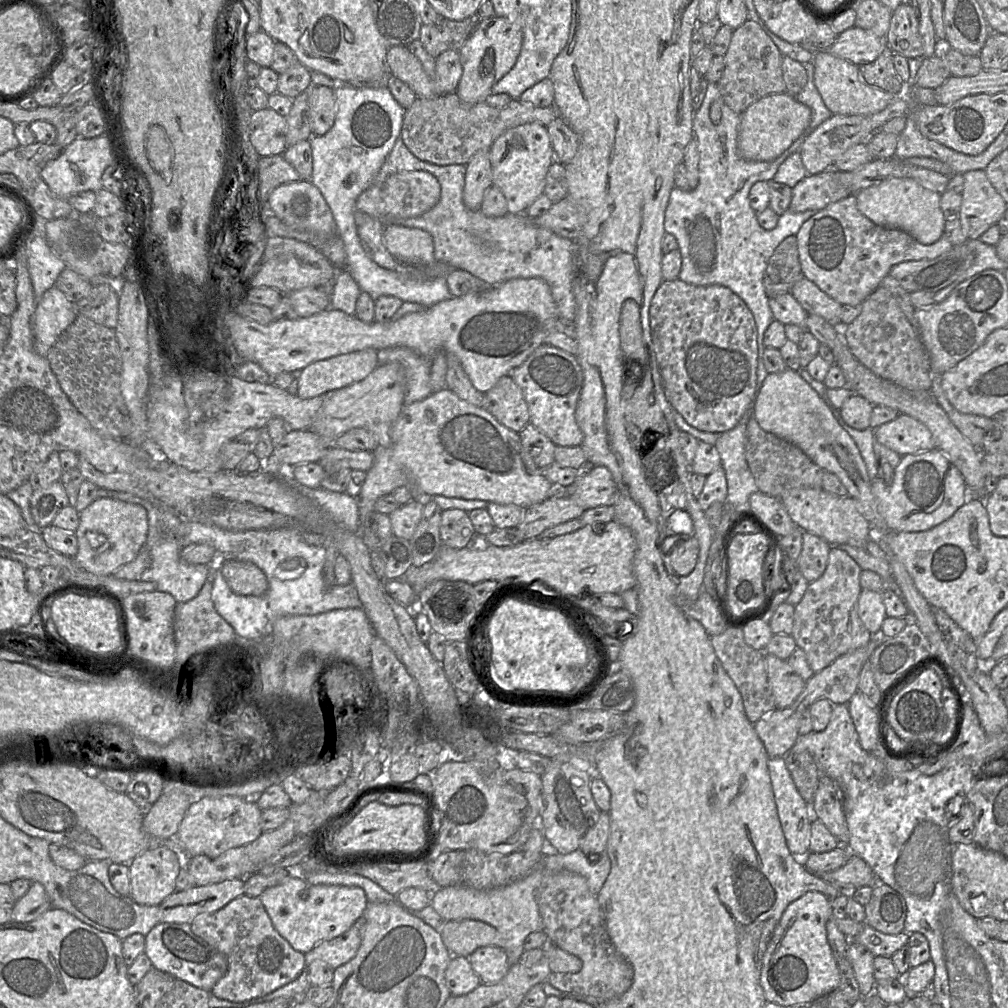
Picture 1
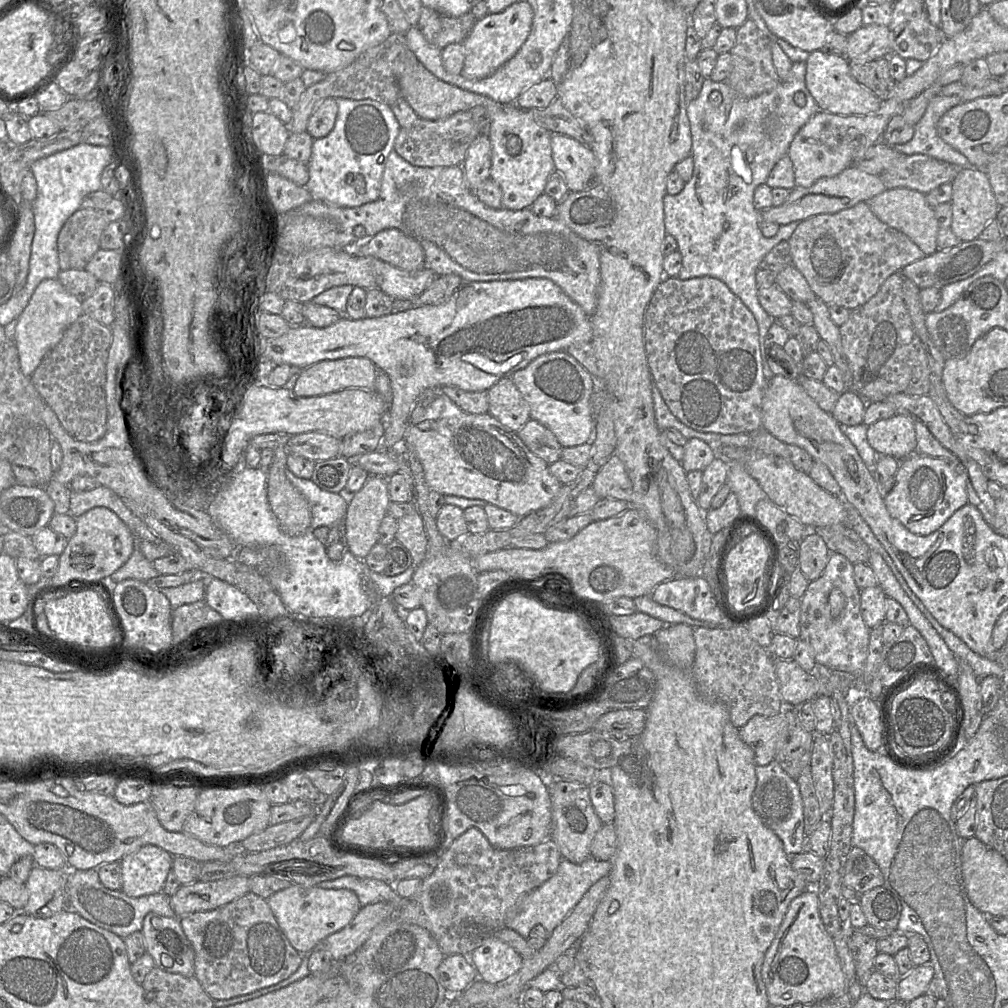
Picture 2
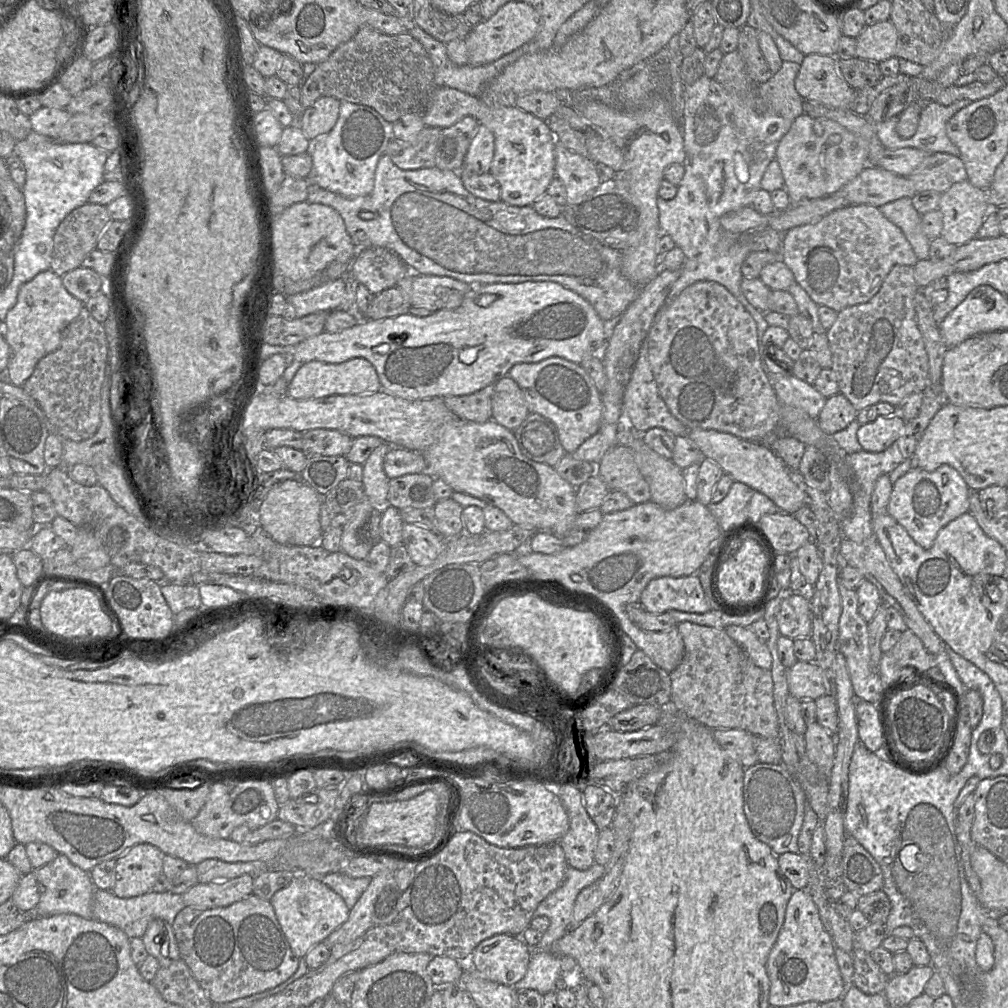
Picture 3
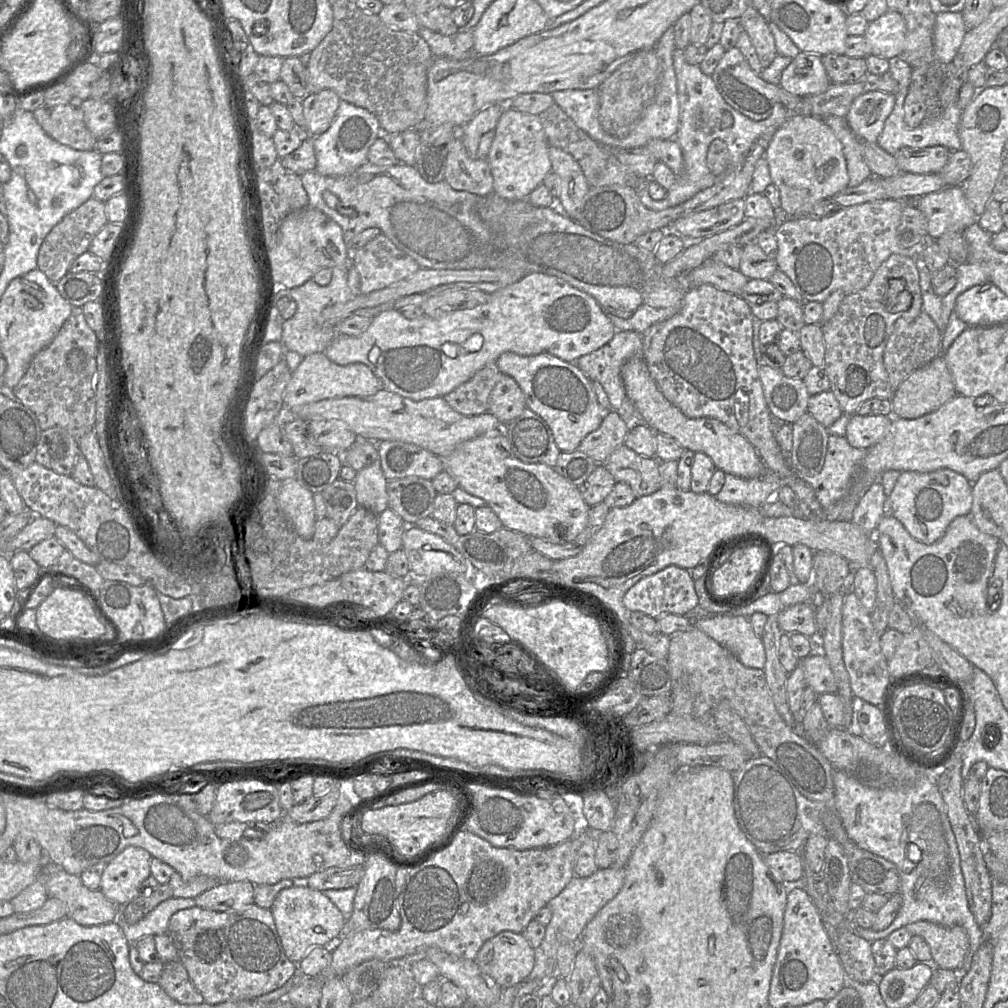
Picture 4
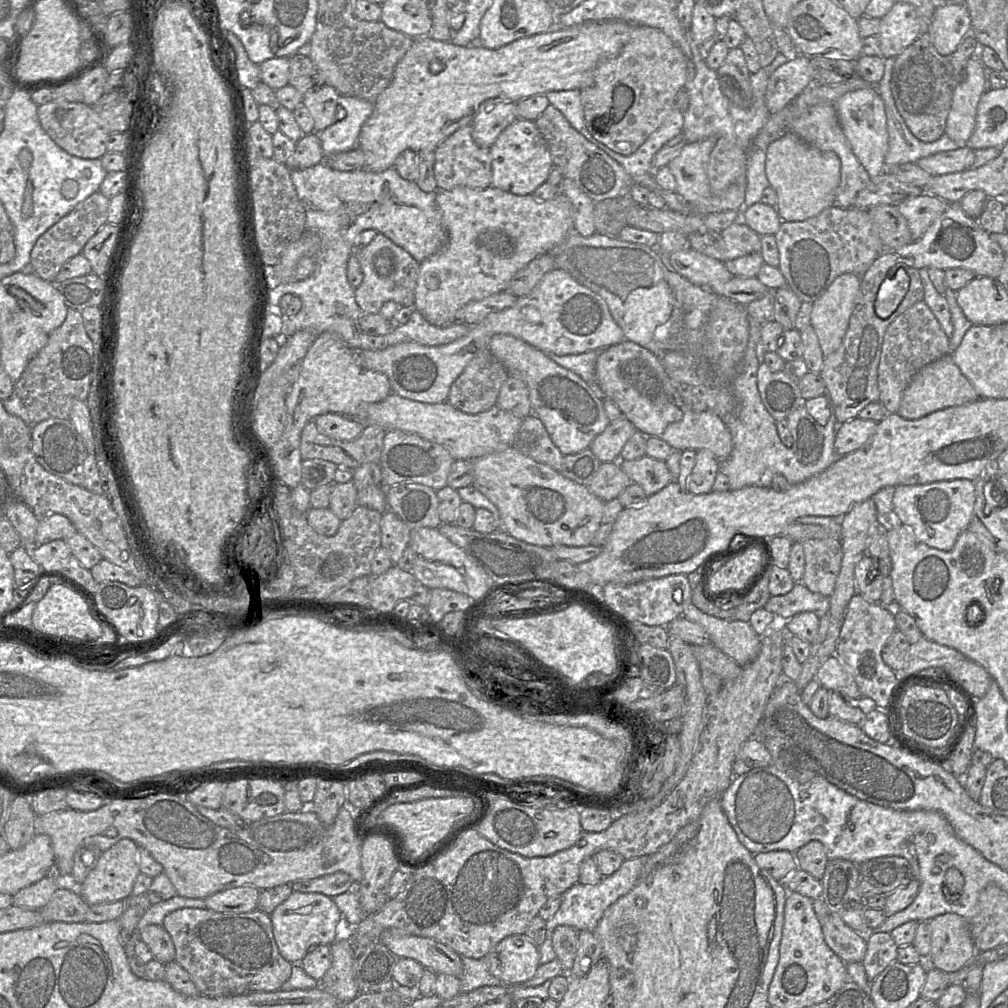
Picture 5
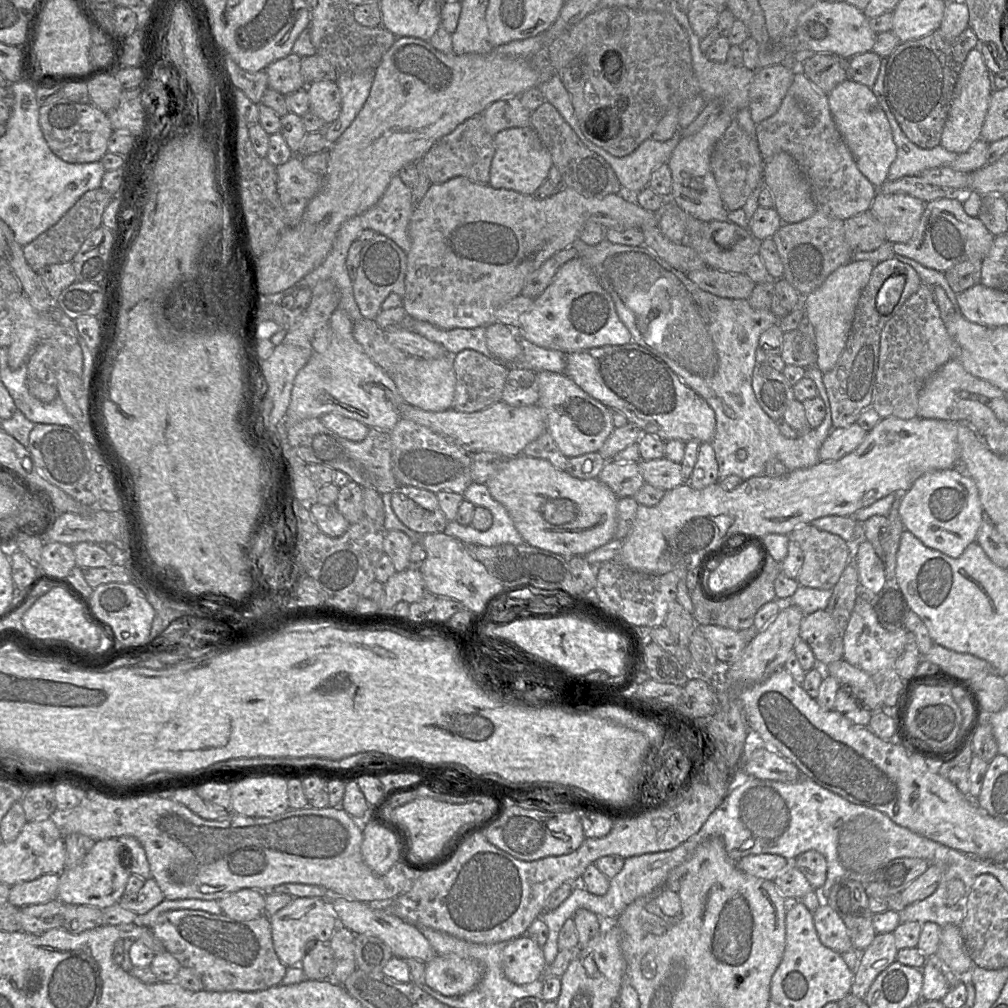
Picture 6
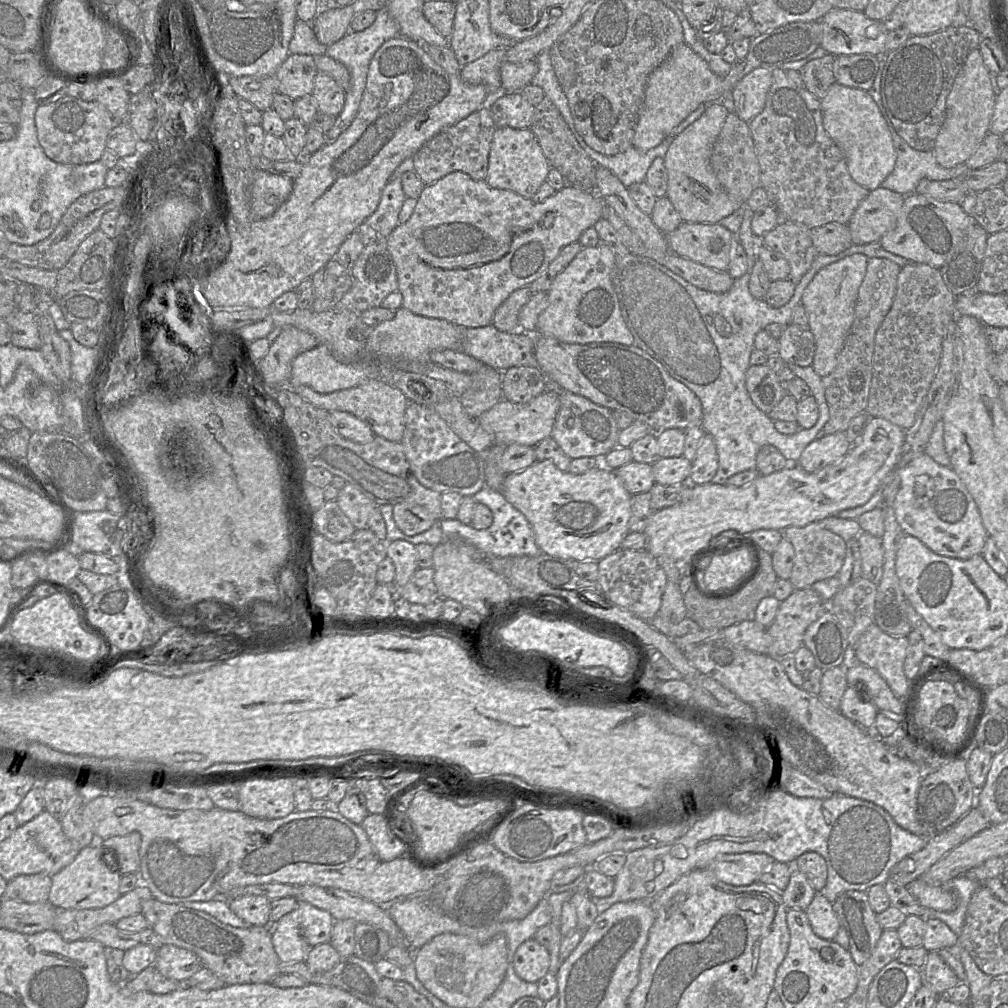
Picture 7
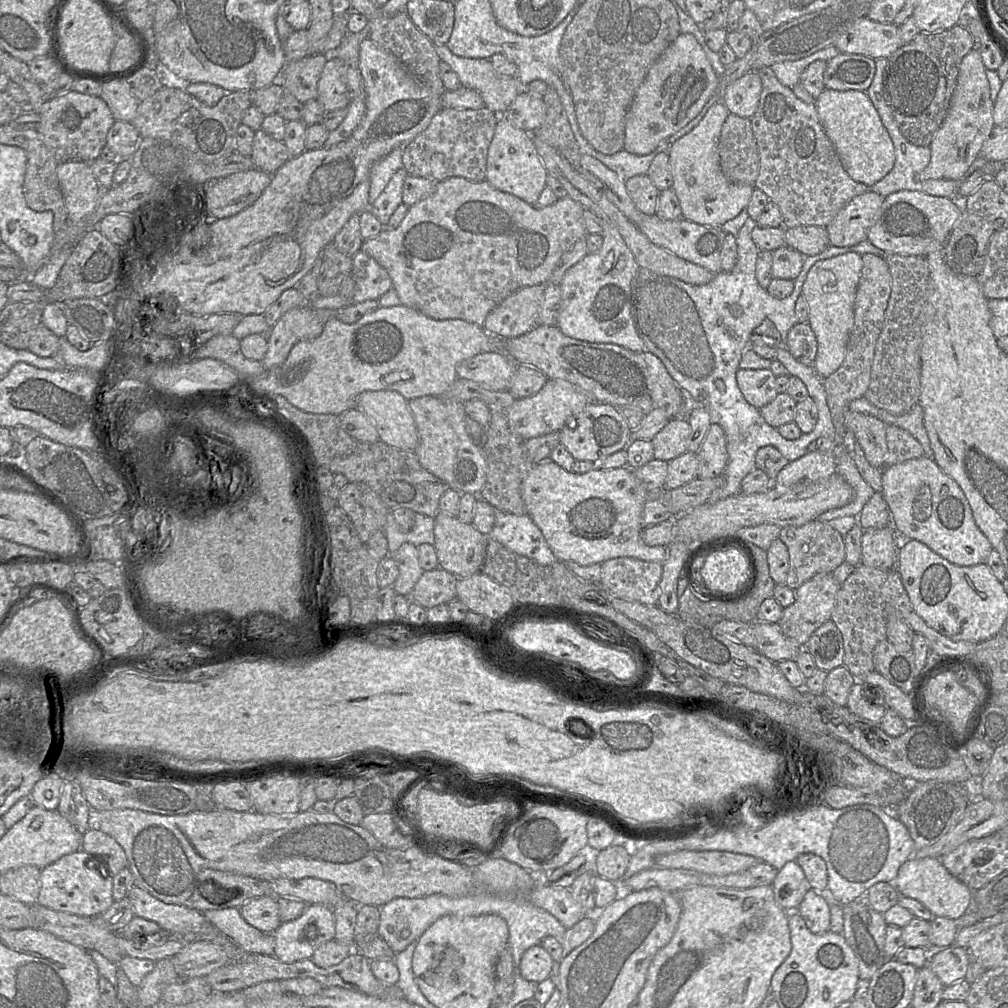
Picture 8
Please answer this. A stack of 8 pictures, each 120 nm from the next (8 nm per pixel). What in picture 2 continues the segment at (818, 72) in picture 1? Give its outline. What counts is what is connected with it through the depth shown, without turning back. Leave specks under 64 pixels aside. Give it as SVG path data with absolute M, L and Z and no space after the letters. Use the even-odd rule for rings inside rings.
M821 50L811 52L806 61L805 83L819 110L824 112L841 116L867 115L881 108L882 101L852 76L849 60L845 56L827 54Z

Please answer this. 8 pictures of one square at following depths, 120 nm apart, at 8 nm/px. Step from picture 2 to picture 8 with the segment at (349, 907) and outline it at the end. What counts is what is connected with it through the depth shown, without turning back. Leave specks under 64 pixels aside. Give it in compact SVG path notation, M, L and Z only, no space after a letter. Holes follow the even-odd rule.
M307 905L302 915L282 922L274 934L274 955L284 963L311 959L322 944L335 939L333 908Z

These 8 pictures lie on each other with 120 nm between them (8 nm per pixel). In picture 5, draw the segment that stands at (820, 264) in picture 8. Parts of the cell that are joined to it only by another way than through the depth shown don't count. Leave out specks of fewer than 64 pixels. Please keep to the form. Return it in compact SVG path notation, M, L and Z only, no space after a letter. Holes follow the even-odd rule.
M853 273L842 274L835 278L824 294L812 303L813 308L811 311L810 325L817 334L824 356L835 352L843 341L860 283L861 276Z

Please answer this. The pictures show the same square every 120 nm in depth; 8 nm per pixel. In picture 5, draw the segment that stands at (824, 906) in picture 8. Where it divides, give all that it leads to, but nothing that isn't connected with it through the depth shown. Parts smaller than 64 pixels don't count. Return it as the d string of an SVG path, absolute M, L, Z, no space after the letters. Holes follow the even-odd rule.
M829 914L822 924L822 931L827 945L845 962L862 962L867 950L867 941L849 927L836 914Z

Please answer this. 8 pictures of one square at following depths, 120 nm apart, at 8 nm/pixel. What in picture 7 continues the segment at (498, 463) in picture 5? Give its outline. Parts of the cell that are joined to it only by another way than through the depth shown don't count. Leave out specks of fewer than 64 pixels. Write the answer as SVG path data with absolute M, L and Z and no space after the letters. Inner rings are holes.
M551 460L507 474L501 492L531 525L541 552L564 560L599 561L620 549L629 532L632 495L611 469L602 464L584 474L559 470Z

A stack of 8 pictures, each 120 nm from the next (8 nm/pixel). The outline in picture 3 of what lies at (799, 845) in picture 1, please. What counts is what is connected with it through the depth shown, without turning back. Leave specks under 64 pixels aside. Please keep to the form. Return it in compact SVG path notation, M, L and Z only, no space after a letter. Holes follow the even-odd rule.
M757 762L744 769L743 807L753 835L767 844L776 855L799 853L798 836L807 800L801 786L783 764Z

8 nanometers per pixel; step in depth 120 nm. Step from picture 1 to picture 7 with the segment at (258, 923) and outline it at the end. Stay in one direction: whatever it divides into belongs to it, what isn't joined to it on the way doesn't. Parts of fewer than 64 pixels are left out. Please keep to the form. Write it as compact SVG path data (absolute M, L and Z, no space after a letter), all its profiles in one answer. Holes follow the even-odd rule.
M151 898L143 904L141 914L148 921L149 927L161 937L163 944L172 944L193 952L198 956L203 967L211 970L226 985L271 983L280 974L280 960L271 941L270 927L232 927L220 922L205 912L178 904L163 903L155 898Z

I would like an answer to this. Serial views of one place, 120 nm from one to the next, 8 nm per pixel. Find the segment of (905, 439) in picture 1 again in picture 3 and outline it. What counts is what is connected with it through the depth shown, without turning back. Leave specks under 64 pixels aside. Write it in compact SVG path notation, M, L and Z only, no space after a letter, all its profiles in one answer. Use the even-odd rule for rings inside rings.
M897 412L892 416L878 416L874 421L859 427L858 442L865 451L882 452L900 437L905 423Z

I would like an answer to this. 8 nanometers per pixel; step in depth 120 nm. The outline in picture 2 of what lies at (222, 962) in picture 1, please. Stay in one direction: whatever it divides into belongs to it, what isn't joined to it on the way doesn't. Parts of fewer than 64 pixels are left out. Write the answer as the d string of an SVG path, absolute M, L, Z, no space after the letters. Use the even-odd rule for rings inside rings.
M153 912L148 913L143 920L141 932L146 939L146 952L153 958L157 968L185 977L194 976L194 951L178 917L171 918Z

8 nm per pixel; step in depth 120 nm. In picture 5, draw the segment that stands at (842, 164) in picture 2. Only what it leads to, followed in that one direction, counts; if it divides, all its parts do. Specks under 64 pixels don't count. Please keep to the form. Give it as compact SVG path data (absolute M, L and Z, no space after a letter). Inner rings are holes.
M791 132L773 141L765 154L765 174L777 194L775 209L782 221L804 221L835 204L841 169L837 154L820 151Z

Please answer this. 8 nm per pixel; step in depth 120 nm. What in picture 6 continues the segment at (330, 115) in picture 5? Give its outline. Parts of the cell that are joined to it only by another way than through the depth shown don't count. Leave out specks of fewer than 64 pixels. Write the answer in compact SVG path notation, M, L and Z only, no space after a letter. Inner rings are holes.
M322 80L307 85L310 110L325 123L336 120L341 112L341 93L334 81Z

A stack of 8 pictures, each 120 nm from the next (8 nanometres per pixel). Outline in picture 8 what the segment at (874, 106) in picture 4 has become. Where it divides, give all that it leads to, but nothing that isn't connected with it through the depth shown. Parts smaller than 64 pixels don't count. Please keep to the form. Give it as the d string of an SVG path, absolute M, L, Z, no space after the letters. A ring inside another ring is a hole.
M825 89L816 99L816 109L844 170L854 181L870 188L891 171L895 163L894 145L866 92Z

